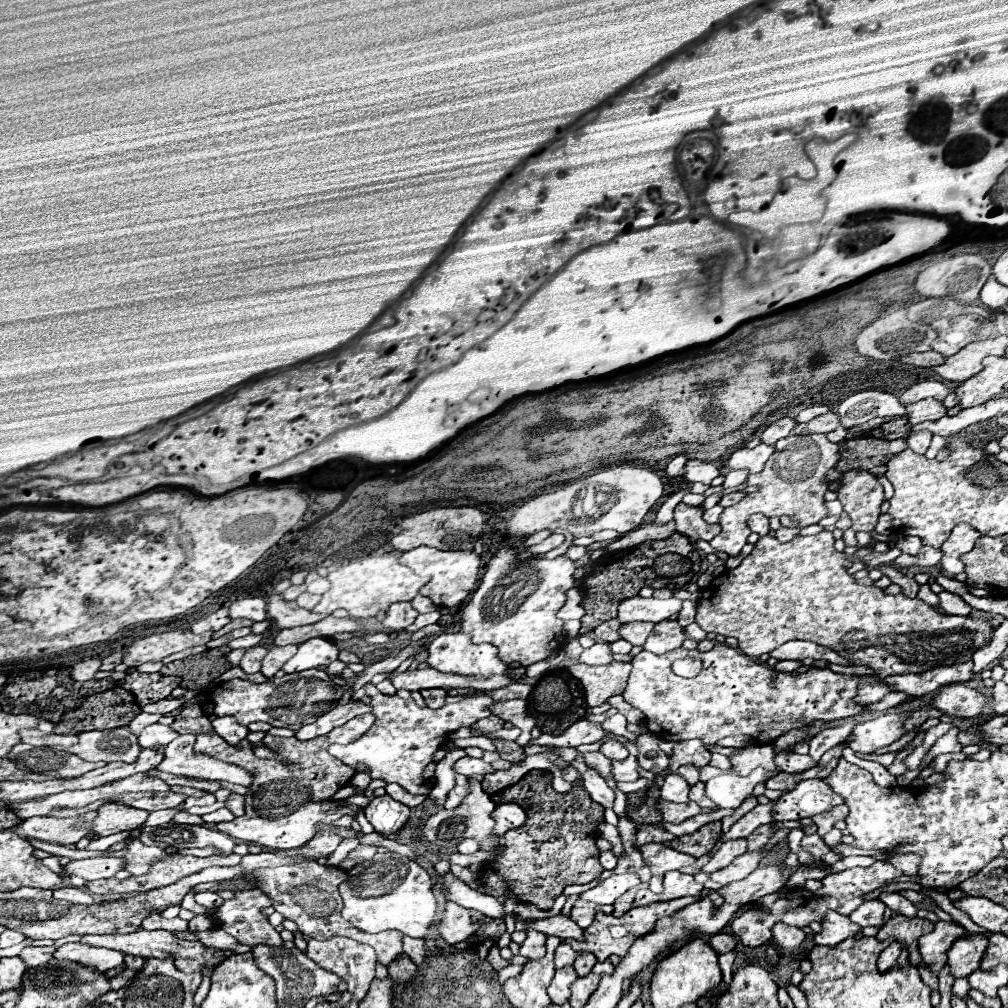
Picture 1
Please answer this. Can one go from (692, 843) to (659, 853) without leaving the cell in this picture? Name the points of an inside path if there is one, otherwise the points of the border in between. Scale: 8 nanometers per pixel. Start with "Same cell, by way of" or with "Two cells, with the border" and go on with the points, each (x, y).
Two cells, with the border (668, 844), (671, 848), (684, 852), (685, 854), (690, 854), (691, 856), (694, 856), (696, 859)

